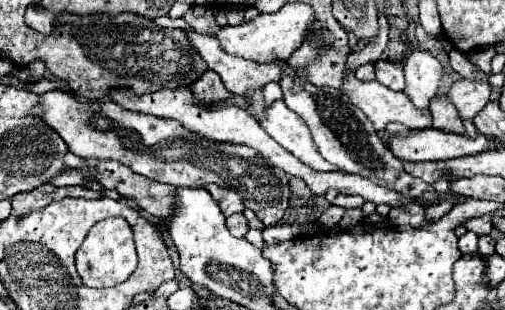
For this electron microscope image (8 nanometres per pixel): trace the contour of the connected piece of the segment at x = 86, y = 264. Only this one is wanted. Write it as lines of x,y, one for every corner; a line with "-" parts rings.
120,217
98,221
88,231
86,239
82,241
80,249
76,251
76,269
86,287
98,287
98,289
114,287
114,285
126,281
134,273
134,269
138,265
138,257
134,251
134,239
132,239
130,227
122,227
122,225
128,225
128,223

